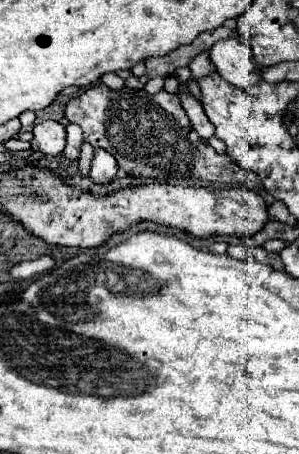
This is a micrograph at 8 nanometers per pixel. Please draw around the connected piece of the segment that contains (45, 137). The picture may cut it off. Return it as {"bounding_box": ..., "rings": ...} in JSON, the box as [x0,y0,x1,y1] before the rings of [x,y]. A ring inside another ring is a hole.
{"bounding_box":[33,120,65,156],"rings":[[[43,120],[33,128],[33,150],[41,150],[43,154],[57,156],[65,148],[65,126],[55,120]]]}

